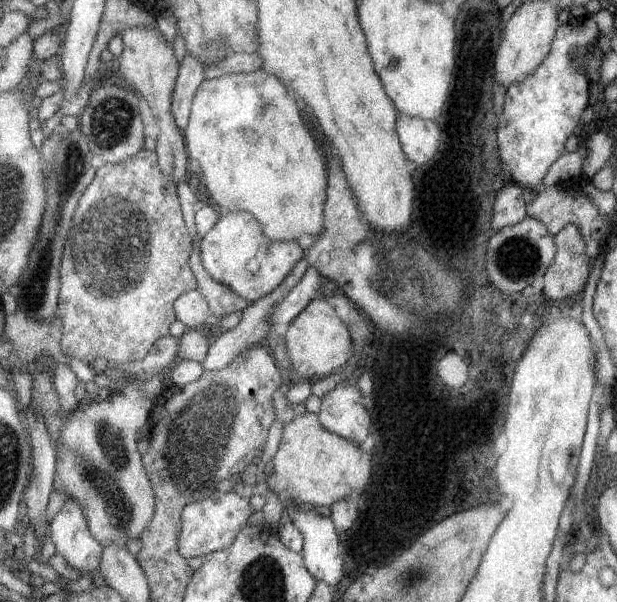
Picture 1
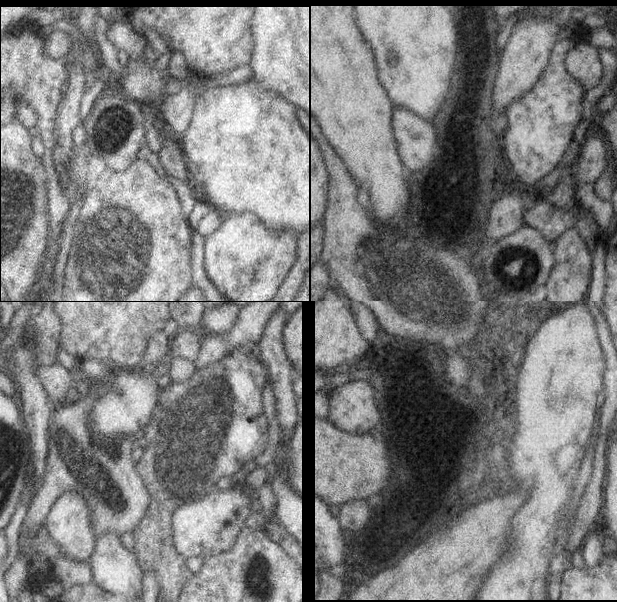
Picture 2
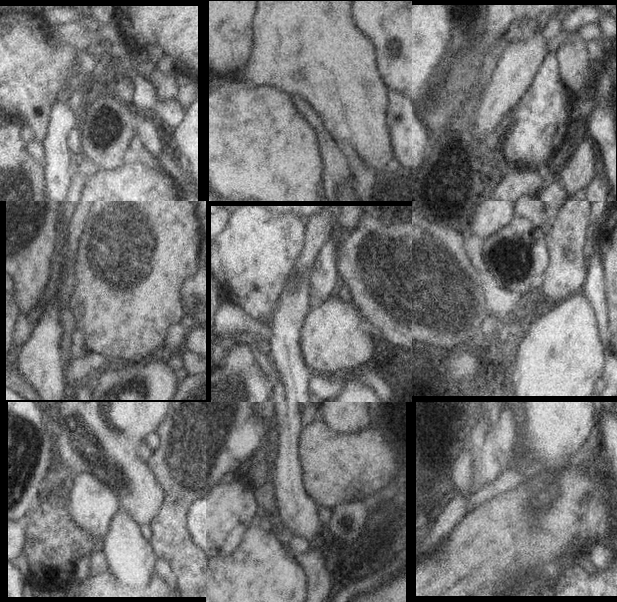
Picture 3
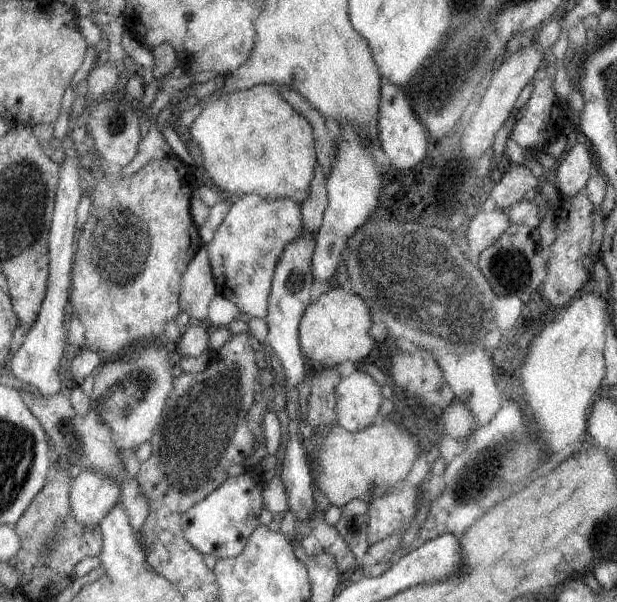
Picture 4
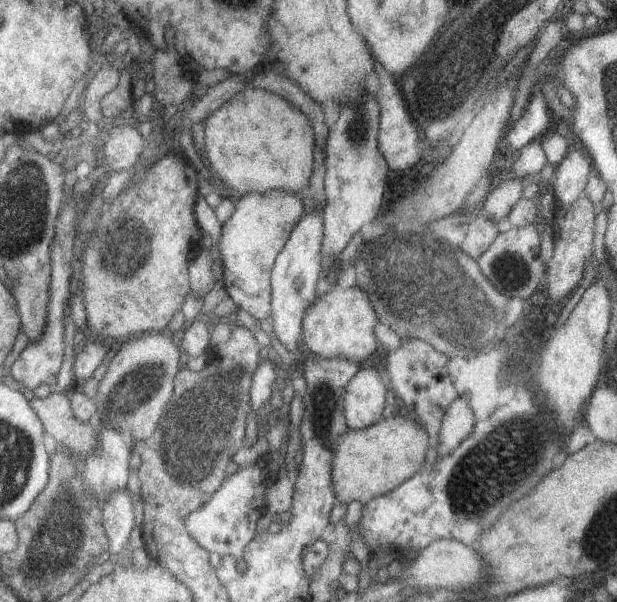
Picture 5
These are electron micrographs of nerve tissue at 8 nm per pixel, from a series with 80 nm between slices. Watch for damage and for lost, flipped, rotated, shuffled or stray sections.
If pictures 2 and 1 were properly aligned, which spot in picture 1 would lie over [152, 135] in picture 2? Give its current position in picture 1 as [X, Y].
[152, 128]

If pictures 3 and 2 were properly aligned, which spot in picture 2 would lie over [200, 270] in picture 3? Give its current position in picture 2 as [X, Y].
[194, 278]

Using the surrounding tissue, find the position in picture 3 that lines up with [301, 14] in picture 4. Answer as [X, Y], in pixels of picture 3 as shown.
[304, 14]

